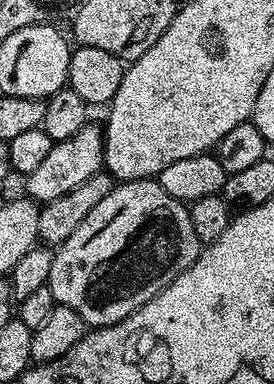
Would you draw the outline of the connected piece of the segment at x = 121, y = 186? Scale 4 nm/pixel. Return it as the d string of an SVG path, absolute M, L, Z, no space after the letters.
M158 179L116 183L89 210L85 222L54 249L47 287L56 304L77 310L91 328L104 328L129 318L198 258L201 245L193 234L188 205L165 194Z

